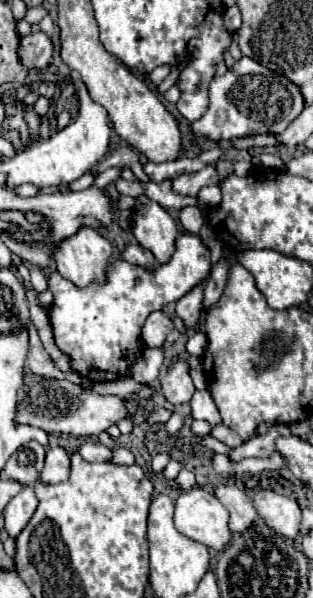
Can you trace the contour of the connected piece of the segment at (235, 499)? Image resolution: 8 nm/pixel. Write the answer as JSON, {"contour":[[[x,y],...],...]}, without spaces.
{"contour":[[[220,485],[220,487],[216,487],[214,495],[230,511],[230,529],[232,531],[246,531],[258,521],[258,513],[254,509],[254,503],[238,487]]]}

